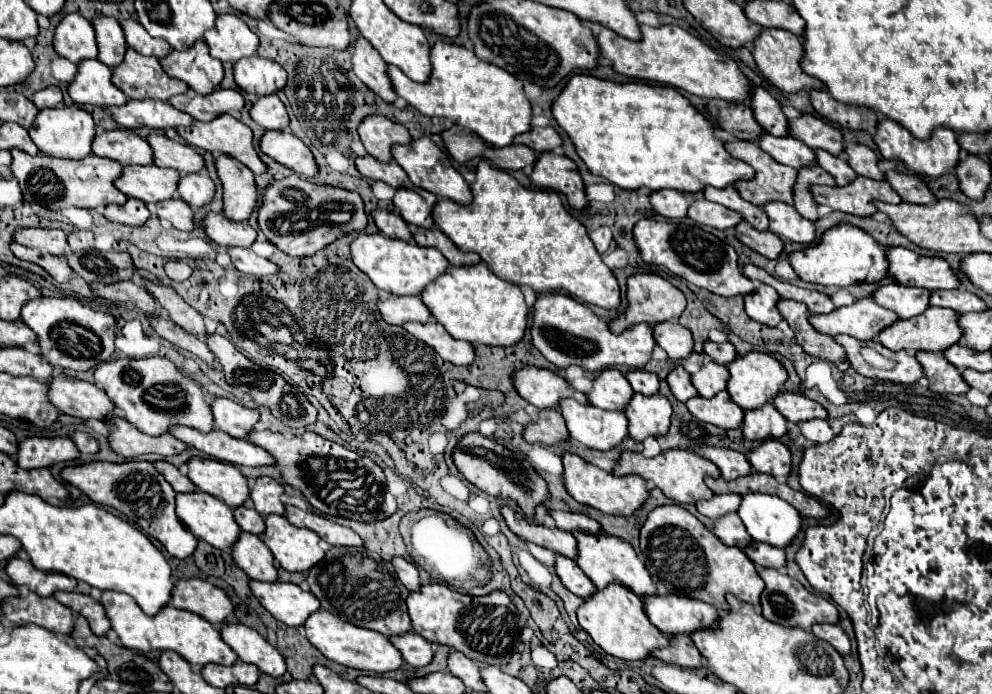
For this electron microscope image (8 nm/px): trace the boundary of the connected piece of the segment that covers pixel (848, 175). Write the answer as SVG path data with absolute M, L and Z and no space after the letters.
M816 150L816 162L818 162L818 166L822 166L826 172L830 172L836 178L838 186L848 186L848 182L852 182L852 178L858 176L850 168L850 164L846 162L846 158L832 156L832 154L824 152L824 150Z

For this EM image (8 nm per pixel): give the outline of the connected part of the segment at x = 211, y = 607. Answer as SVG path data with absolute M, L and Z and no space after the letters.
M198 578L176 582L170 604L174 608L194 612L214 626L224 626L234 616L234 604L228 594L222 588Z

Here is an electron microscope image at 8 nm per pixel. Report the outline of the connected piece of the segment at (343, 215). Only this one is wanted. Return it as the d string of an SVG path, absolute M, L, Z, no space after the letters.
M292 174L282 180L272 180L270 186L264 188L262 192L262 204L258 206L258 226L278 250L290 254L290 256L312 256L342 234L364 230L368 224L368 216L364 212L362 198L356 192L334 188L334 186L322 186L322 184L312 184L306 178Z

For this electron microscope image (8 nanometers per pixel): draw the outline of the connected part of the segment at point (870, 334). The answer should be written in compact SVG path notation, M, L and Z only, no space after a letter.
M872 298L858 300L852 306L836 308L830 314L810 316L810 324L818 332L828 334L828 336L848 334L862 342L874 340L880 334L880 330L888 328L896 320L898 316L892 310L878 306Z

